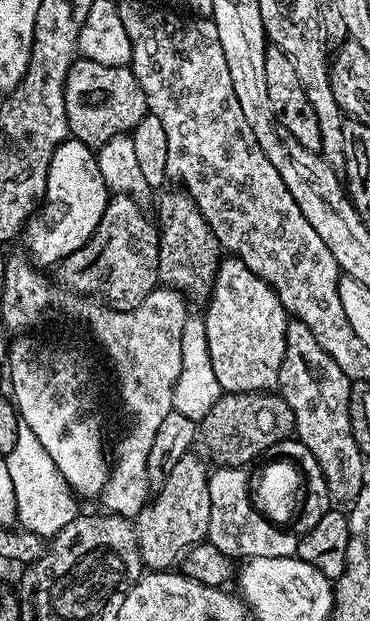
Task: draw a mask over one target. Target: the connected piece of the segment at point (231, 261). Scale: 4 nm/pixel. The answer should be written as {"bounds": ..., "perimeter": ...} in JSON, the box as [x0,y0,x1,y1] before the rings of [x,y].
{"bounds":[204,255,288,392],"perimeter":[[[227,255],[218,262],[218,273],[214,279],[214,289],[205,301],[204,319],[206,324],[208,358],[216,381],[227,392],[267,392],[277,389],[280,378],[280,362],[284,360],[286,345],[286,325],[288,313],[280,298],[238,256]]]}

